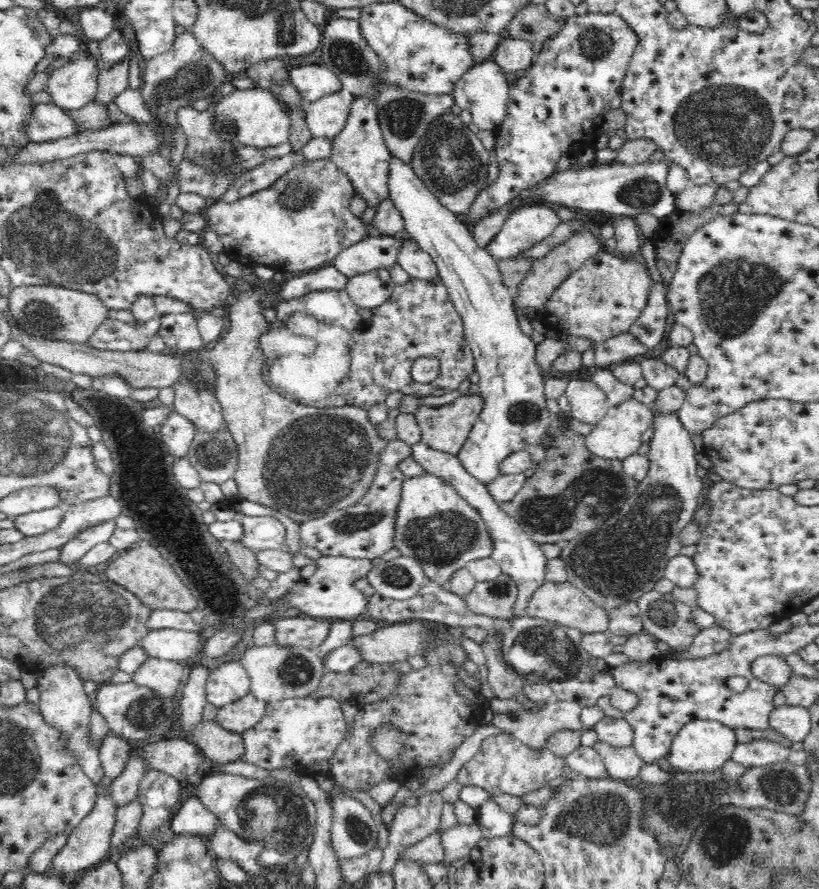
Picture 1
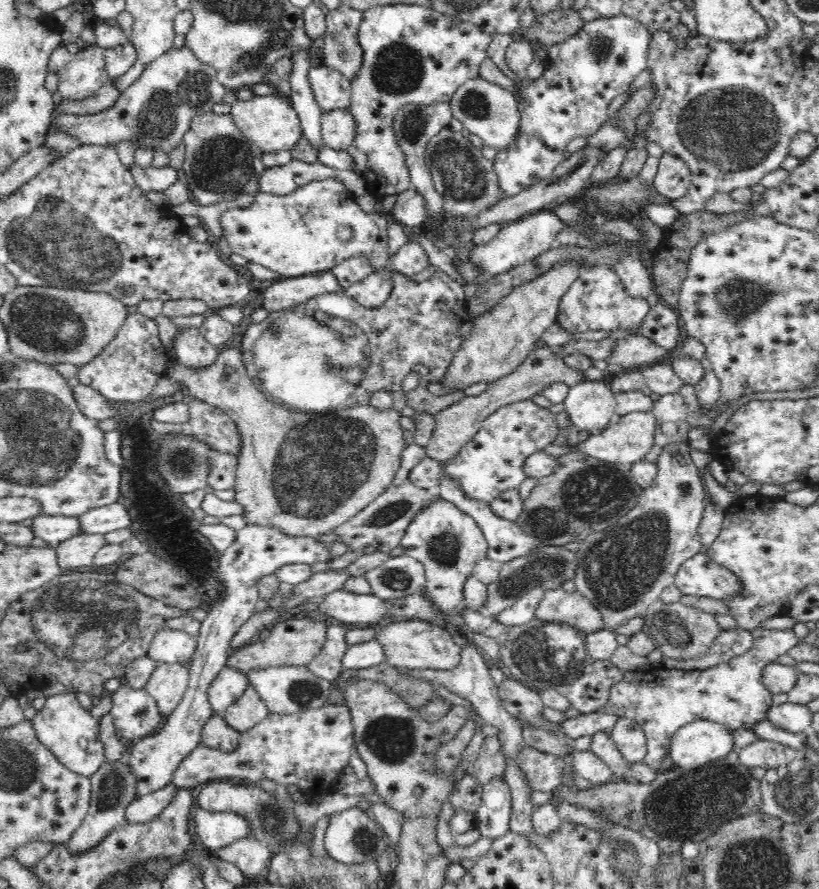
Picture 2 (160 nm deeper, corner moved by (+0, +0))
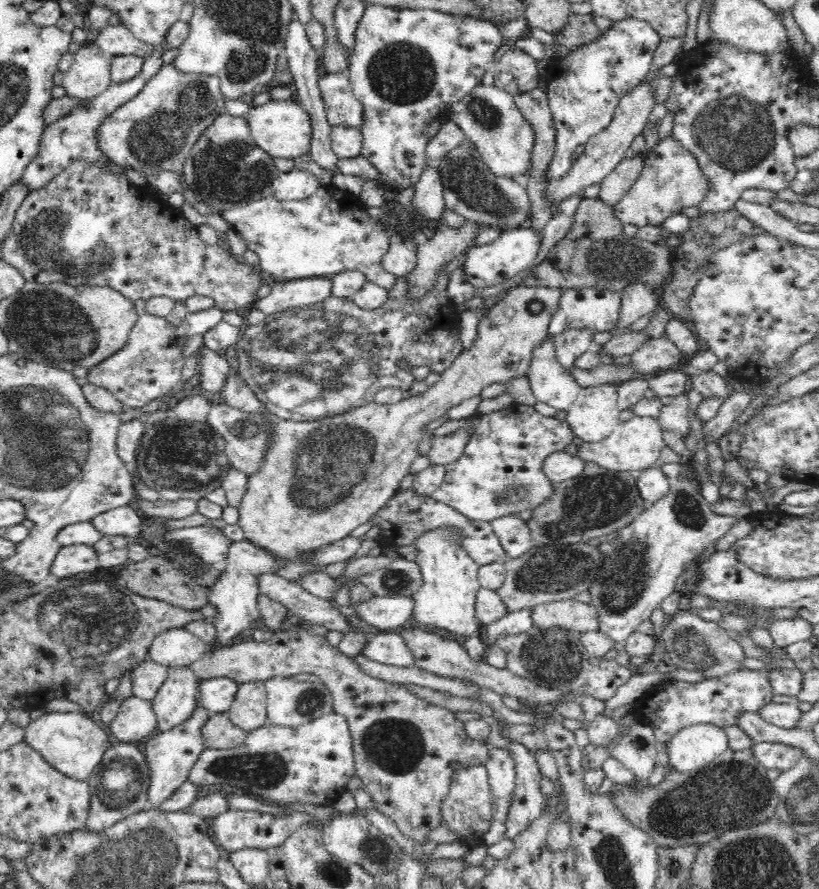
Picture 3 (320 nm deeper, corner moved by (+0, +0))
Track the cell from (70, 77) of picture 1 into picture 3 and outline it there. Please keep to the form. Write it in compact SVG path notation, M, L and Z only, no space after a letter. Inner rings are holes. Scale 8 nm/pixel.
M93 41L75 52L75 60L64 73L62 86L66 95L80 101L104 92L111 82L113 57L104 53Z

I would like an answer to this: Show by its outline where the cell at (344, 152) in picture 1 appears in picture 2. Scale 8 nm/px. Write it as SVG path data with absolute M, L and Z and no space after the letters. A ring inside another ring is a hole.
M395 4L370 8L363 13L363 20L359 27L358 41L363 52L362 67L356 73L354 78L351 78L351 100L350 110L356 124L356 137L352 146L348 148L348 153L352 155L352 161L354 161L354 170L357 172L362 179L365 180L365 188L373 196L386 197L390 194L400 194L405 190L408 190L411 184L410 169L406 165L406 157L404 157L404 151L398 147L398 140L396 132L394 131L394 120L393 118L397 113L398 108L402 108L404 104L417 104L418 106L428 106L428 104L436 104L438 102L451 102L451 98L456 93L456 90L466 84L468 80L479 77L479 71L484 60L487 58L487 50L490 46L492 37L488 32L483 32L482 28L479 28L476 24L470 24L458 20L454 17L448 17L440 11L433 10L426 5L419 4Z

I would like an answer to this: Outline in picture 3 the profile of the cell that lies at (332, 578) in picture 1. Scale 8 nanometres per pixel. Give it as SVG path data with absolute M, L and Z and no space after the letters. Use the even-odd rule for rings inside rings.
M394 596L390 599L374 599L360 605L351 605L358 612L358 618L370 626L376 626L380 630L401 627L405 622L413 618L415 601L412 597Z

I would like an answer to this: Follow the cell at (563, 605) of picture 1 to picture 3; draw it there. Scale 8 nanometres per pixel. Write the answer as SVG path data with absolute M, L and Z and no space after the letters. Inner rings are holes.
M574 599L540 604L532 609L533 626L548 630L572 630L580 633L598 631L600 617L592 604Z

